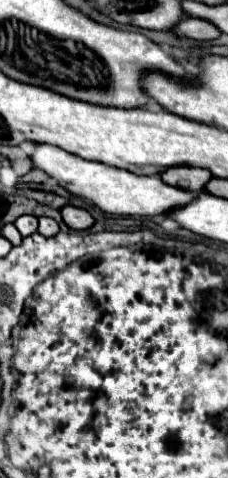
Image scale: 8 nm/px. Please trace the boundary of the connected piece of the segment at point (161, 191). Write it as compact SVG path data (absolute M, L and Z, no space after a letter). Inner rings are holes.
M36 145L32 153L34 165L42 171L46 171L52 179L58 181L64 189L78 197L90 199L94 205L98 205L104 213L112 215L168 215L172 209L188 205L190 199L194 199L194 193L182 191L178 187L170 187L160 181L158 175L154 177L144 177L144 175L134 175L126 169L102 165L98 161L86 161L82 157L74 157L72 153L66 153L54 145Z

